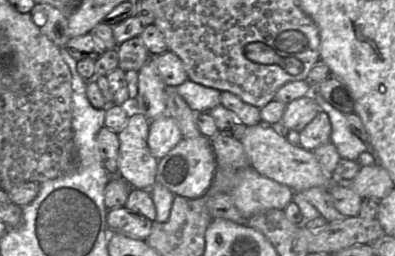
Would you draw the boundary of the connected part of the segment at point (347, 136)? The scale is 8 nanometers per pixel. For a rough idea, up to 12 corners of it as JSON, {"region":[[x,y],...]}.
{"region":[[310,84],[307,96],[331,122],[331,142],[341,158],[357,161],[371,150],[350,129],[346,114]]}

